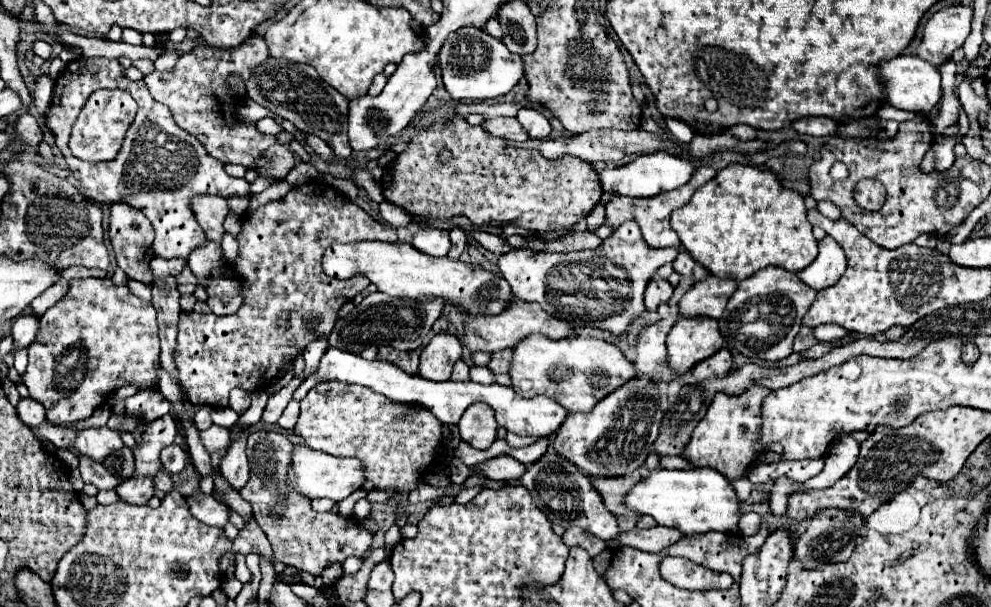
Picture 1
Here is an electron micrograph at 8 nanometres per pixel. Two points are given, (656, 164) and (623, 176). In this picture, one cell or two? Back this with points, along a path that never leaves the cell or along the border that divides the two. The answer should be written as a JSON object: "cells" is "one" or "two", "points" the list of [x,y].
{"cells":"one","points":[[640,166]]}

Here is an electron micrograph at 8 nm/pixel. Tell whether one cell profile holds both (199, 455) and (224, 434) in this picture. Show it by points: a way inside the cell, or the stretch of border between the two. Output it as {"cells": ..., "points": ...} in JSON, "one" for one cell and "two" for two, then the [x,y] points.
{"cells":"two","points":[[200,431],[200,439],[202,440],[202,443],[204,444],[206,451],[208,451],[208,453],[210,454]]}

